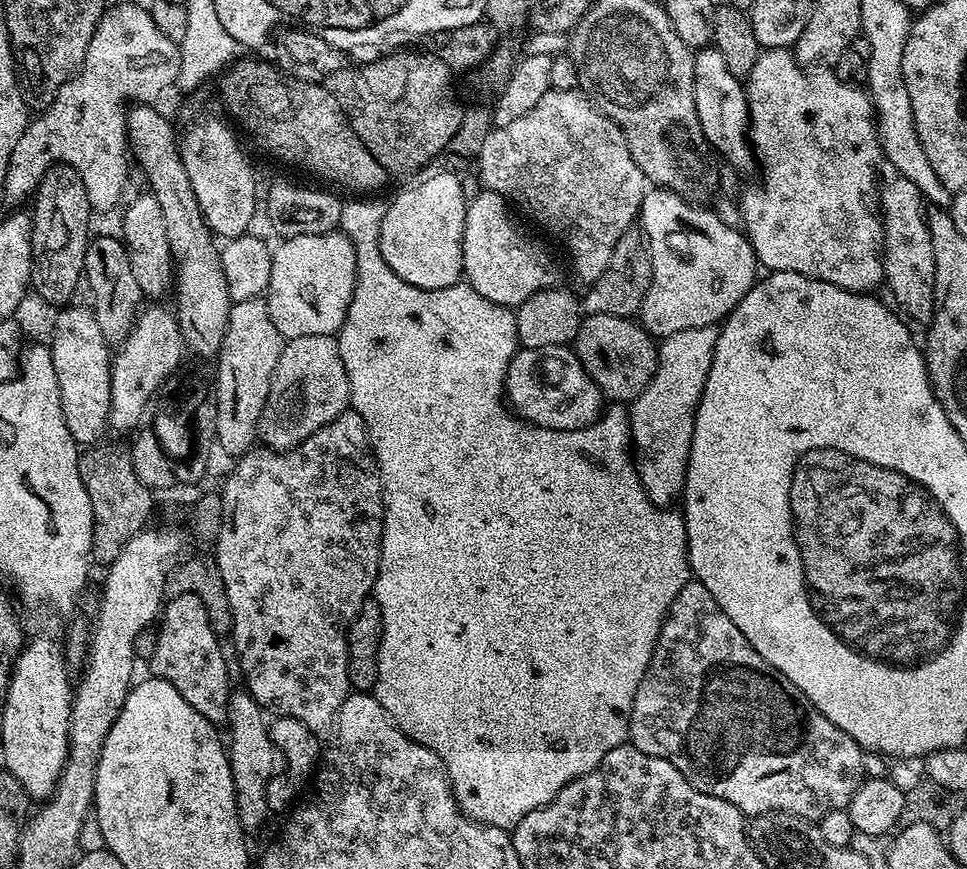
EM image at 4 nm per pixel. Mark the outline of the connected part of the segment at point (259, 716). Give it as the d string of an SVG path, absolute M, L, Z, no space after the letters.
M247 690L233 691L228 699L227 723L232 724L232 741L227 741L228 761L234 778L236 791L236 805L238 806L238 822L245 833L256 832L270 817L270 809L266 802L266 786L270 786L273 776L278 771L276 756L278 749L272 740L269 721L266 719L265 709L252 697Z

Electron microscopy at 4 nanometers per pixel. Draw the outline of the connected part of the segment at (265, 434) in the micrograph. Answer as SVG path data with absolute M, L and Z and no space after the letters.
M306 334L288 340L282 358L278 358L278 366L274 366L270 394L260 419L259 439L273 452L287 452L310 438L314 430L322 430L322 426L334 422L349 404L346 366L342 366L336 336Z

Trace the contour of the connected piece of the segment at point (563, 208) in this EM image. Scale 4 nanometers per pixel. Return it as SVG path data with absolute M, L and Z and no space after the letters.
M551 87L530 114L522 114L510 126L493 127L482 142L478 163L484 183L481 185L508 201L513 209L521 208L538 227L561 240L572 259L573 270L584 282L602 278L618 238L637 223L646 191L644 175L630 154L630 146L626 146L624 131L576 88Z

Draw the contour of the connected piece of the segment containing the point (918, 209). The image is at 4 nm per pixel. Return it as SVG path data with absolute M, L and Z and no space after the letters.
M897 174L892 178L885 184L883 181L878 192L884 226L884 280L893 298L904 307L903 315L927 326L934 310L934 246L930 246L926 201L914 182Z

